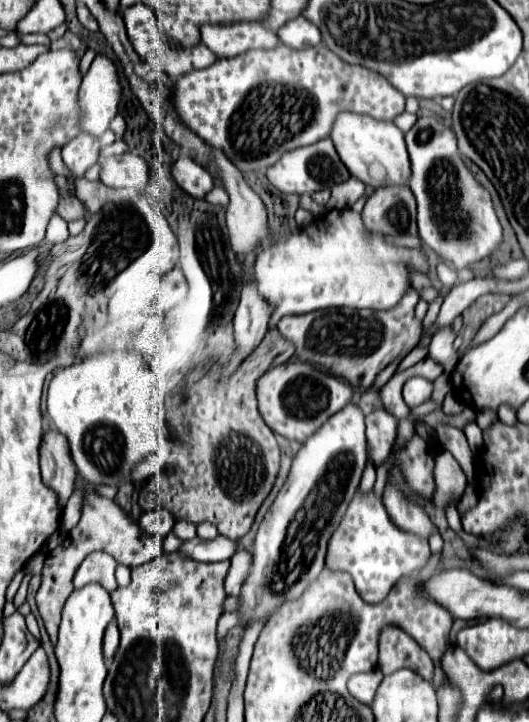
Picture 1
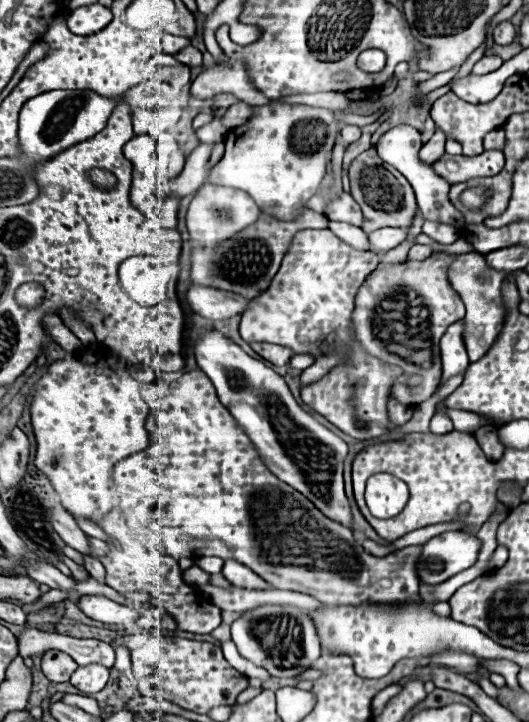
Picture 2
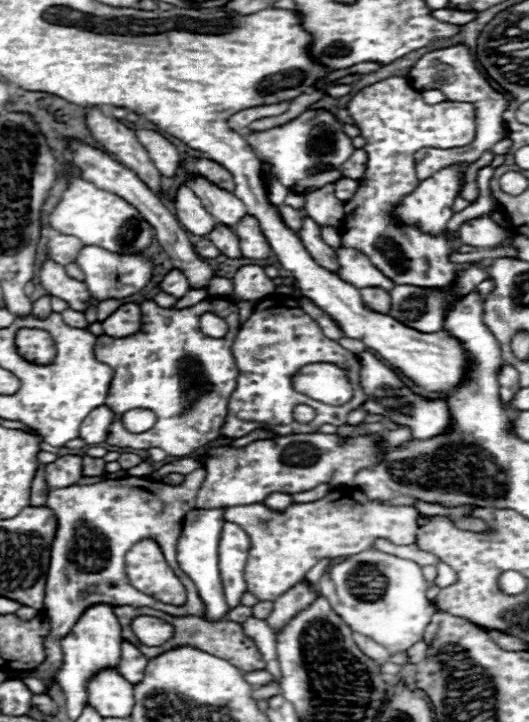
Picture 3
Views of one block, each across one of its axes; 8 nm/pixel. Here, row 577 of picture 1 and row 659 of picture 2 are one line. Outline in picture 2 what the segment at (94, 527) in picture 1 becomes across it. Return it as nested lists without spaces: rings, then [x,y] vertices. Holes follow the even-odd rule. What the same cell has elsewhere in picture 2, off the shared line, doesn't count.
[[[50,650],[42,656],[42,672],[52,682],[68,682],[74,670],[76,670],[76,662],[64,652]]]

